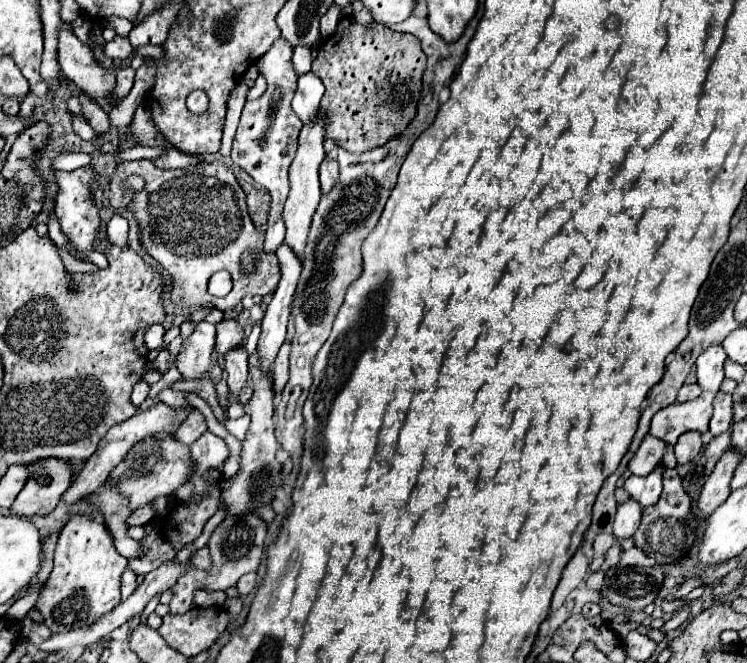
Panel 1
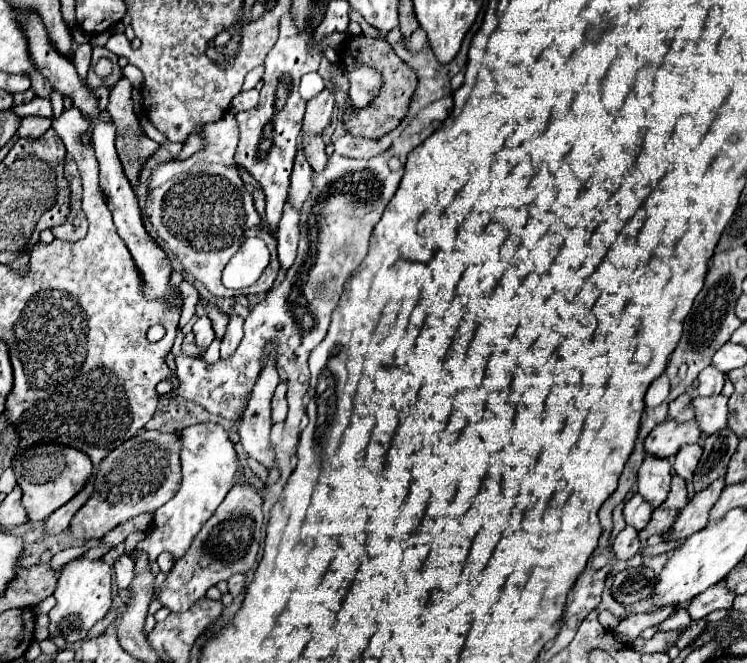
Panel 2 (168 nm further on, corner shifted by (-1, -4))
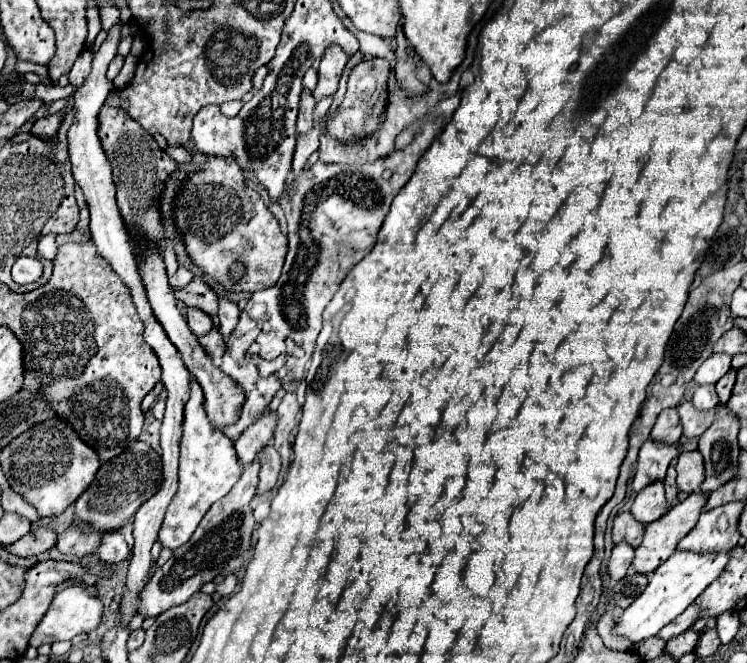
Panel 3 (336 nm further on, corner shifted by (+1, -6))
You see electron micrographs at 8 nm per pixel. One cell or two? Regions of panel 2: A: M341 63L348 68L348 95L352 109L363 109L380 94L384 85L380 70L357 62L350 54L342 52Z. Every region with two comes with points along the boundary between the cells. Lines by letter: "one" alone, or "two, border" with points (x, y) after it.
A: one

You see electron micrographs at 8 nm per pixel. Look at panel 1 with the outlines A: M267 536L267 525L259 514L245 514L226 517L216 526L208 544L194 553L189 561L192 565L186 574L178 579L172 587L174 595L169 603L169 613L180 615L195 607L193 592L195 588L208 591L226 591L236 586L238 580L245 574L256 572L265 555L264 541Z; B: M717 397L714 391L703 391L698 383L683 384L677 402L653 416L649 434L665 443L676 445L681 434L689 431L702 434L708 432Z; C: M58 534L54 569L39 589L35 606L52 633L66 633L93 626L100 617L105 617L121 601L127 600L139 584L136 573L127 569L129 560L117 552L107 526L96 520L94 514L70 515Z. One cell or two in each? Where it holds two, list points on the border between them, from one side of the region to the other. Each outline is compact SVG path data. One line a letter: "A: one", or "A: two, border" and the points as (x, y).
A: two, border (207, 546), (211, 567), (208, 570), (204, 570), (192, 566)
B: two, border (702, 390), (693, 399), (677, 402)
C: two, border (127, 569), (120, 576), (119, 591), (121, 600)

